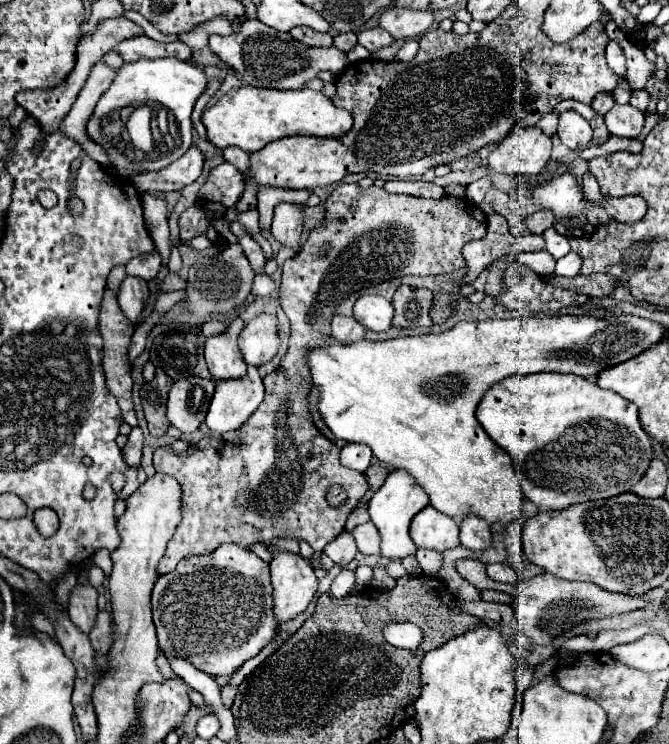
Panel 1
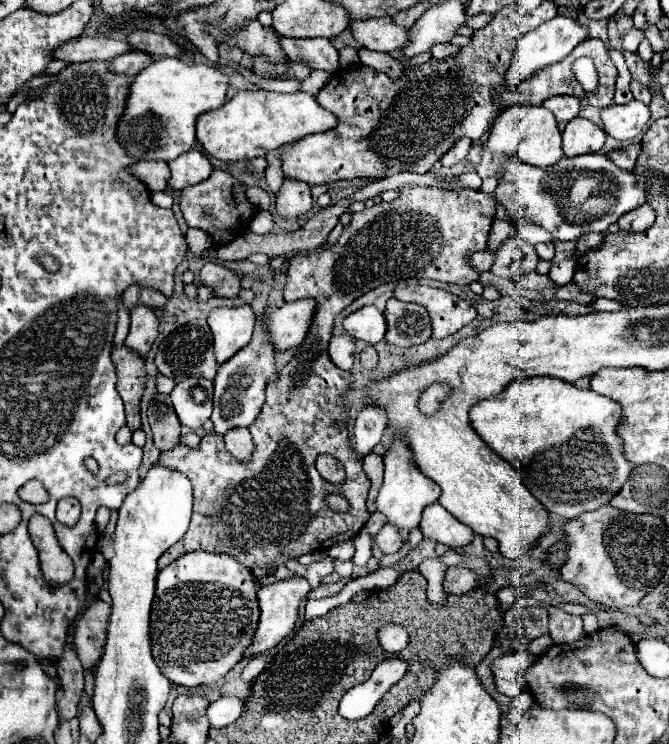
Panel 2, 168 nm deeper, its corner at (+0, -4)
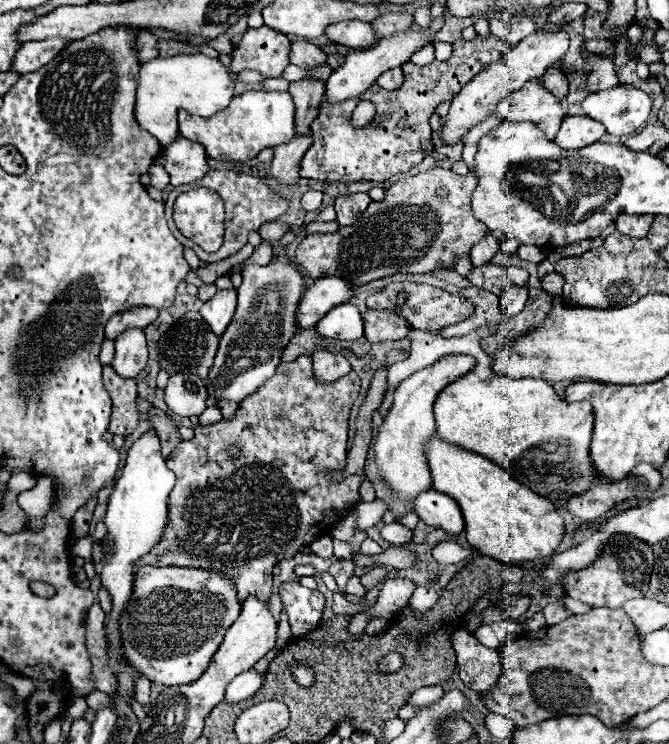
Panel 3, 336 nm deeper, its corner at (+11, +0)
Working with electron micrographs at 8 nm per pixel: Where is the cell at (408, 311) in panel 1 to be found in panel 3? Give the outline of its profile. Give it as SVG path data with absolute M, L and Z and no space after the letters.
M365 310L363 314L365 338L369 342L403 340L409 334L409 324L391 310Z

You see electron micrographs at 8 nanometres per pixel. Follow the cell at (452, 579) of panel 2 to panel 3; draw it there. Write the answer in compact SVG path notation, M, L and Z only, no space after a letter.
M391 546L391 550L385 550L379 556L371 556L371 560L373 560L373 564L381 564L383 562L383 564L391 564L395 568L407 568L407 566L417 562L417 556L411 554L409 550Z

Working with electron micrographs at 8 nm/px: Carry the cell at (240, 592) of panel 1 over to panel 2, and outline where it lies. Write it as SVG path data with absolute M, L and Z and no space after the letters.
M204 550L188 552L164 570L156 580L156 596L152 604L152 654L160 672L178 686L208 686L222 680L252 644L260 608L258 608L258 580L254 574L230 554L210 554Z

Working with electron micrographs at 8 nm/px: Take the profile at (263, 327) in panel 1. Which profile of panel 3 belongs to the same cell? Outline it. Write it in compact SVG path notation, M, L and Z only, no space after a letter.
M327 276L313 282L297 308L297 324L299 328L313 328L325 312L329 312L337 304L345 304L355 296L355 286L341 276Z

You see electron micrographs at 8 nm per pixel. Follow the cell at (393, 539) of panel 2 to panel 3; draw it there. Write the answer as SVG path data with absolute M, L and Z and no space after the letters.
M393 522L393 524L385 524L381 528L381 536L389 542L389 544L409 544L413 540L413 530L409 530L407 526L403 526L401 522Z

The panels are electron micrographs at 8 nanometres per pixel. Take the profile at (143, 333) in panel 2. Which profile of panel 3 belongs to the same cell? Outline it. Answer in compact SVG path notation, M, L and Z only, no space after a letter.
M127 330L115 340L113 370L123 378L135 378L147 364L147 342L143 330Z

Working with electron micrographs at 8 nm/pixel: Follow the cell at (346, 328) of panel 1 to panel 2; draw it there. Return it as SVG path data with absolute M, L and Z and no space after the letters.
M340 334L340 336L332 336L330 340L330 358L332 362L342 368L342 370L352 370L354 364L354 352L356 352L356 340L350 334Z

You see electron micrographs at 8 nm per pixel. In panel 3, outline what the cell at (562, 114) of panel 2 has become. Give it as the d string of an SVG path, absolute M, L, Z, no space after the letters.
M557 60L551 68L545 70L543 74L543 82L547 86L547 90L551 90L553 94L557 94L557 98L565 98L567 92L569 92L569 82L565 78L565 72L563 72L563 62Z

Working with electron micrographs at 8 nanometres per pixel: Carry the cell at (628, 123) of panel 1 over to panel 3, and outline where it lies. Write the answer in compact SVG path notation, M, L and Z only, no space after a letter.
M615 86L593 92L583 100L585 116L601 122L609 134L627 138L639 132L651 112L651 98L635 86Z

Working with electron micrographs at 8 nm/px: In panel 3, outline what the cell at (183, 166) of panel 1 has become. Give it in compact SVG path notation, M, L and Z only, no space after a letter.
M179 136L167 148L163 148L157 162L167 170L173 186L195 182L203 178L209 170L205 148L201 144L189 142L183 136Z

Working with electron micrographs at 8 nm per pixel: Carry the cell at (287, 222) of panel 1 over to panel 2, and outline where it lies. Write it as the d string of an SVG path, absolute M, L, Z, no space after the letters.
M284 180L276 196L276 214L284 220L300 220L310 208L312 208L310 186L304 186L304 182Z

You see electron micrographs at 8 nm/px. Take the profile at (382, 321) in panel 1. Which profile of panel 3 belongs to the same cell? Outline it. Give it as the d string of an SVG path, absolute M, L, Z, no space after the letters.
M341 304L329 310L315 326L323 338L357 340L363 338L363 320L355 304Z

